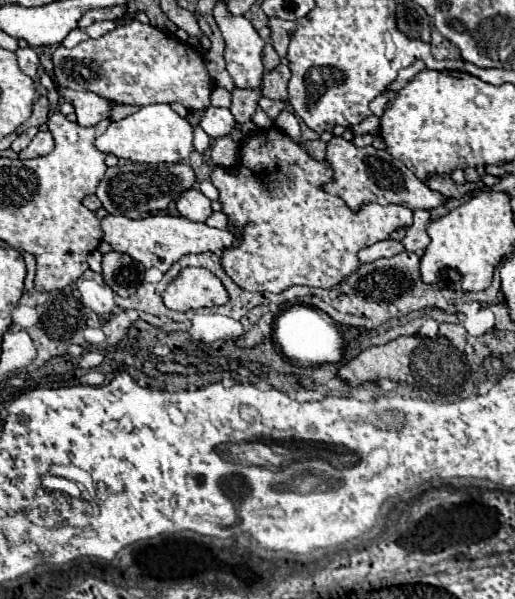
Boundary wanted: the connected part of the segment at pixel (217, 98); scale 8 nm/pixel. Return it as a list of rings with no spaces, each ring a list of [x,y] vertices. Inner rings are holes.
[[[214,86],[210,96],[211,105],[214,107],[229,108],[231,105],[232,94],[224,88]]]

